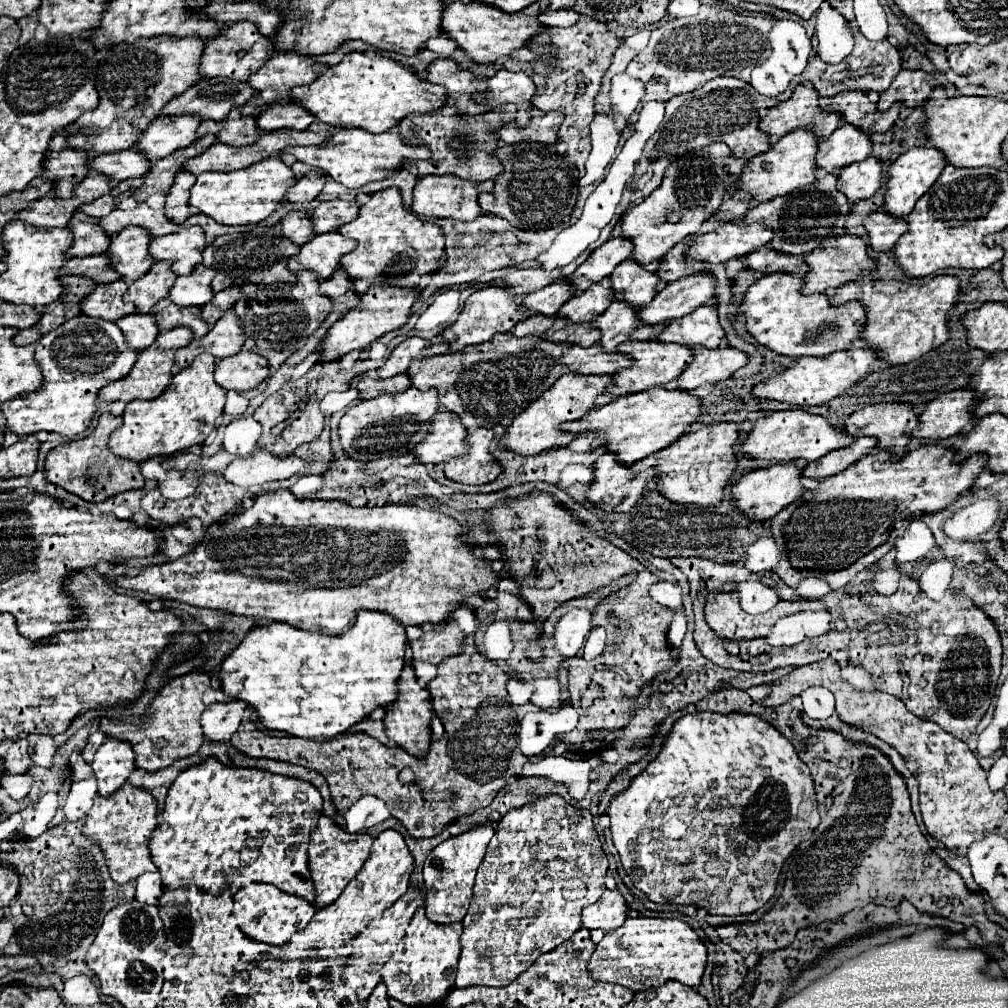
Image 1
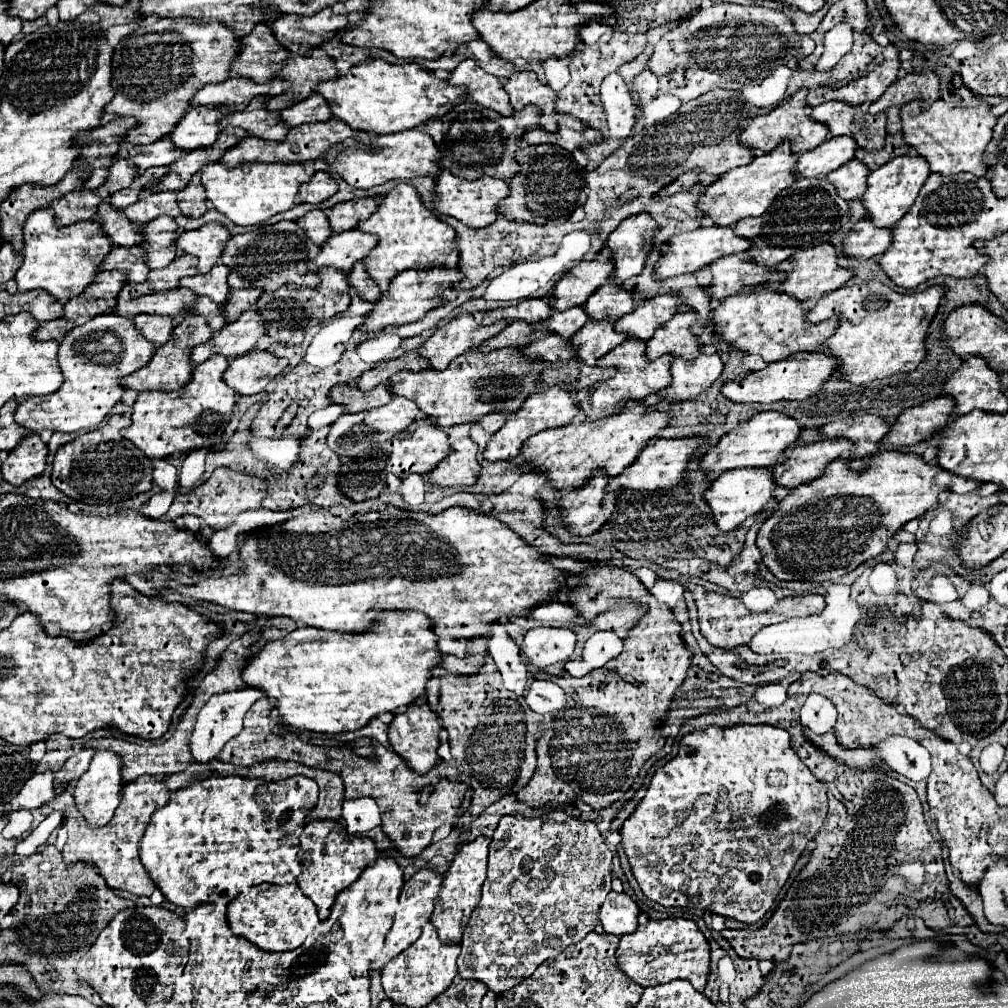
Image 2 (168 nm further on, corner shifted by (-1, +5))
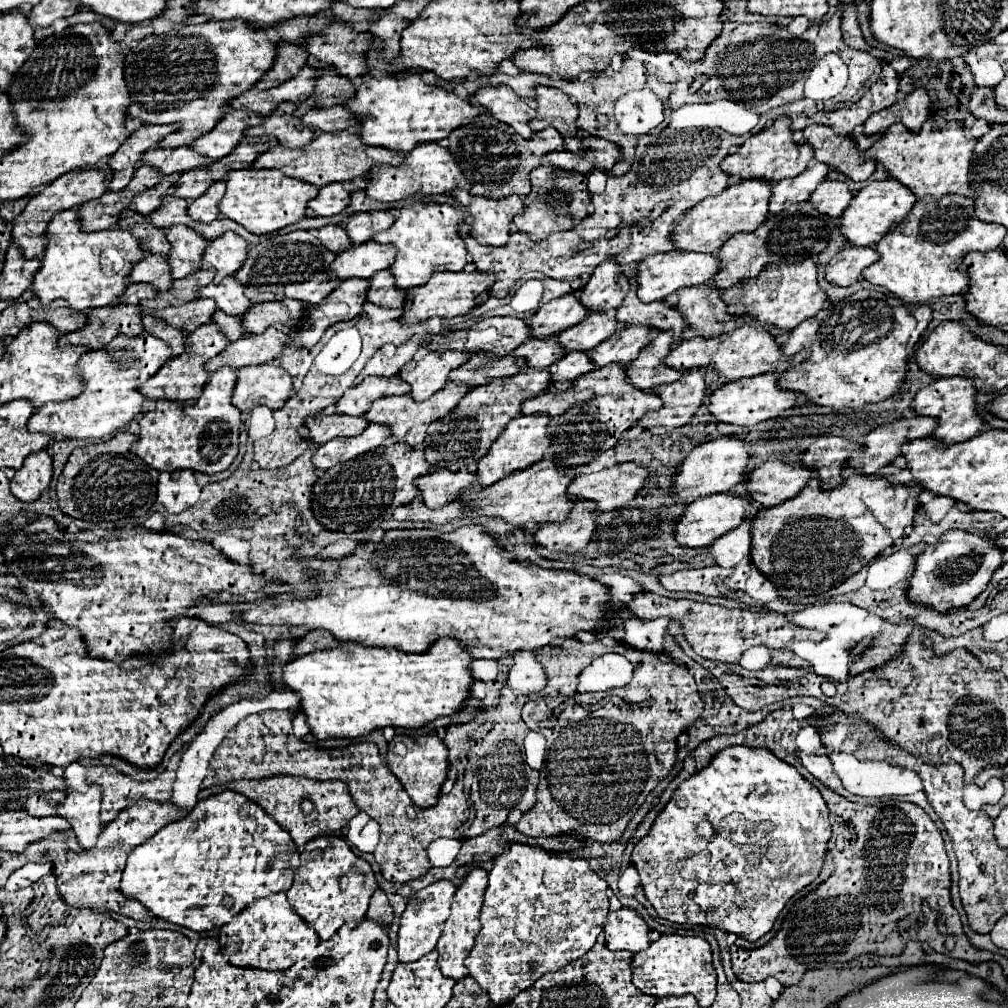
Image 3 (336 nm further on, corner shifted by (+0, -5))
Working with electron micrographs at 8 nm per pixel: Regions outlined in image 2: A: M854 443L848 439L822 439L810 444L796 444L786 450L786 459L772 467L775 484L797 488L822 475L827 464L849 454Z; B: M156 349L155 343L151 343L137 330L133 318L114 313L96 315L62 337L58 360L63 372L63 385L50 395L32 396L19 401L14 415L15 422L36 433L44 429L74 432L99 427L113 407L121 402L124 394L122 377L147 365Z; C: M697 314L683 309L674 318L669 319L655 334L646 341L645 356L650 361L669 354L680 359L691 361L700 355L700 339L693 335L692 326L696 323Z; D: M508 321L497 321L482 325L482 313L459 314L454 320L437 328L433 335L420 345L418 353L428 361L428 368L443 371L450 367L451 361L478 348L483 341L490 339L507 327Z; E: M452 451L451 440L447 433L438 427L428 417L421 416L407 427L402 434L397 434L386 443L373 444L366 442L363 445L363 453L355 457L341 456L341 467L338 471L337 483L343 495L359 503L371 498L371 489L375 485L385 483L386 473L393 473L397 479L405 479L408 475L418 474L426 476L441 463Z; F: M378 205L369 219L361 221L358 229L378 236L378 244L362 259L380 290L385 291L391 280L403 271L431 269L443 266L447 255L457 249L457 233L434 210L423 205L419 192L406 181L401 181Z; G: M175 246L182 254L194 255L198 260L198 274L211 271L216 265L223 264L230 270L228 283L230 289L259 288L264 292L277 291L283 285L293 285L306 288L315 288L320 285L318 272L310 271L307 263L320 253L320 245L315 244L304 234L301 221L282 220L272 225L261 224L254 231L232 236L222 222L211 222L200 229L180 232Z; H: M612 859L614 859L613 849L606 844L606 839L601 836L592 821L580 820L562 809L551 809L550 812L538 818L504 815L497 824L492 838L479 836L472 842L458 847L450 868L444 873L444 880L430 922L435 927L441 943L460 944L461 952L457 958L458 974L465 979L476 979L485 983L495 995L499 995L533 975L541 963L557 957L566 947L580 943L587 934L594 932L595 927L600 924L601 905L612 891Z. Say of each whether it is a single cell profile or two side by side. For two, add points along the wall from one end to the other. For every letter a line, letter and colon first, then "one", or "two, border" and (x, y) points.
A: one
B: one
C: one
D: one
E: one
F: one
G: two, border (232, 236), (226, 242), (218, 259), (219, 262)
H: two, border (490, 838), (487, 847), (487, 870), (481, 885), (480, 896), (464, 928), (460, 943)

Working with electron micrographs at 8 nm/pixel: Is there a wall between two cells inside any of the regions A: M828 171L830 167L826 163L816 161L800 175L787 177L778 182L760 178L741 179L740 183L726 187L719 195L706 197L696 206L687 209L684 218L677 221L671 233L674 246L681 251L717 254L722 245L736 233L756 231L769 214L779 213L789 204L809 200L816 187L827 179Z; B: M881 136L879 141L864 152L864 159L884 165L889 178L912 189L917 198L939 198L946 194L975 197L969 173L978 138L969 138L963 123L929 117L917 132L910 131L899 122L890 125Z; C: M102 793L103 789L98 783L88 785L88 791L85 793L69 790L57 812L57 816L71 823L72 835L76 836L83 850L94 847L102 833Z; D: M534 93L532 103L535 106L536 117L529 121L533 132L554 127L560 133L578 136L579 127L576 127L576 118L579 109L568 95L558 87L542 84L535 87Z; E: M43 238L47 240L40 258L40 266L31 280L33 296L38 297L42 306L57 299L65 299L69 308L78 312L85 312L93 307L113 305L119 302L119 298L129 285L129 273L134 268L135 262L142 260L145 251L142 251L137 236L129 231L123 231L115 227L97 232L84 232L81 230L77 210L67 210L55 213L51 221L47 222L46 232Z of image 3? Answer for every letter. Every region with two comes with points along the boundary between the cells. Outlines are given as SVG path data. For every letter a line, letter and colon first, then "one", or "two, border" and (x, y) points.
A: two, border (773, 182), (768, 202), (769, 213)
B: one
C: one
D: one
E: one

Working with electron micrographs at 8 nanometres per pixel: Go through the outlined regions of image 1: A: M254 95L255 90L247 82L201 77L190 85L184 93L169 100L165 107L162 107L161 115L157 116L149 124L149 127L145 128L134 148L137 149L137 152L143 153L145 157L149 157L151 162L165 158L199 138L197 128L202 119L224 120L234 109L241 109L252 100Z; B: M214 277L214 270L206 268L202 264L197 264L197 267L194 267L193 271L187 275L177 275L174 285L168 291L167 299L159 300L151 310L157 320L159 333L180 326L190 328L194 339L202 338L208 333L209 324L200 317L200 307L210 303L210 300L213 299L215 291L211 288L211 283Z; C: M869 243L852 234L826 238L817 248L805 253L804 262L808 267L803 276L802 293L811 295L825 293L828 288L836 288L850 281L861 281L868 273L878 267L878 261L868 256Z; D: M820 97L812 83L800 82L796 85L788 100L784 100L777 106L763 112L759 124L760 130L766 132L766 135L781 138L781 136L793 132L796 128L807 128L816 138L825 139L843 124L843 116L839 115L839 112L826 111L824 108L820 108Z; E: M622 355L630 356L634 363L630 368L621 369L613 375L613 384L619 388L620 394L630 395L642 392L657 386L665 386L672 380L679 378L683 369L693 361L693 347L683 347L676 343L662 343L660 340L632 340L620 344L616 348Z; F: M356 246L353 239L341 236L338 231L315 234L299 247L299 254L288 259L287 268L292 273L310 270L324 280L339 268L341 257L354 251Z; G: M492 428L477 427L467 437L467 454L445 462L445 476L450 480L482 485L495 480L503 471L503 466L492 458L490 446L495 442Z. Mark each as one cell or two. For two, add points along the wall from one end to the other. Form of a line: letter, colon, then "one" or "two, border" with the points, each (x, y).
A: two, border (161, 116), (189, 114), (197, 115), (201, 119)
B: two, border (166, 299), (177, 305), (197, 305), (199, 307)
C: one
D: one
E: one
F: one
G: one

